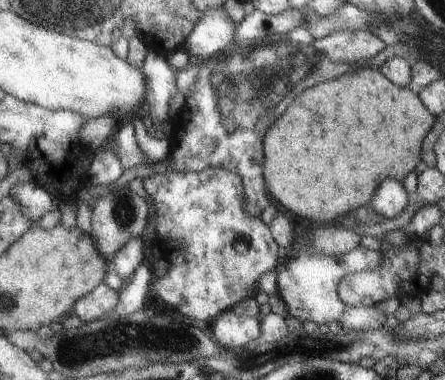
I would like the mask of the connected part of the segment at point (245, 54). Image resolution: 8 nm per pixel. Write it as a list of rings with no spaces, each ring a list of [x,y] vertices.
[[[285,34],[277,38],[253,41],[251,45],[243,41],[231,51],[223,51],[205,61],[200,77],[192,89],[192,95],[186,98],[184,107],[178,117],[173,120],[174,140],[167,155],[170,170],[199,172],[206,168],[225,167],[238,174],[244,184],[244,210],[250,217],[258,217],[264,207],[268,206],[265,181],[262,177],[262,137],[266,127],[290,105],[290,101],[304,91],[306,87],[334,79],[344,71],[354,70],[353,63],[334,63],[326,57],[314,53],[308,44],[285,42]]]

